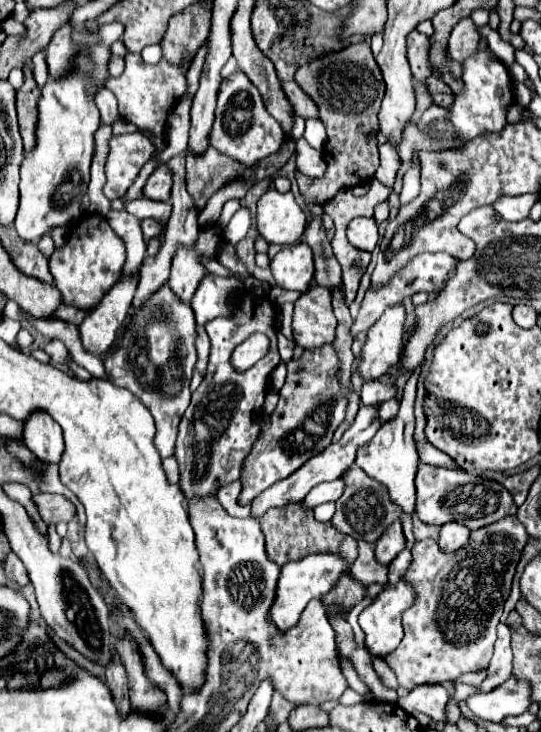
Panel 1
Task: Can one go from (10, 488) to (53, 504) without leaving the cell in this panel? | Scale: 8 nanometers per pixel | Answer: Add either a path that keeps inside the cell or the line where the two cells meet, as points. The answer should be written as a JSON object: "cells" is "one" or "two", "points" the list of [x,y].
{"cells":"two","points":[[32,495],[33,504],[35,505],[35,508],[38,508],[38,513],[39,516],[43,519],[43,524],[45,524],[45,526],[48,527]]}

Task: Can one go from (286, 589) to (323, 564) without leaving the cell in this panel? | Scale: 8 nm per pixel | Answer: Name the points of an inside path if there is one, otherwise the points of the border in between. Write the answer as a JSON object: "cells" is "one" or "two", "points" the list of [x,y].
{"cells":"one","points":[[305,578]]}

